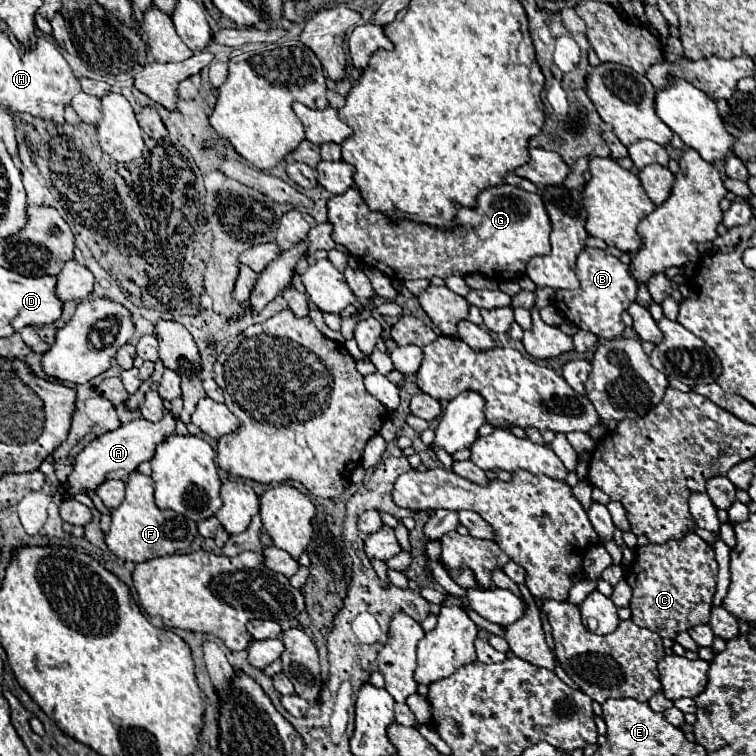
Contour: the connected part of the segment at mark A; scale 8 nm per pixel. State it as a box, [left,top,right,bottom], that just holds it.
[60,411,176,501]

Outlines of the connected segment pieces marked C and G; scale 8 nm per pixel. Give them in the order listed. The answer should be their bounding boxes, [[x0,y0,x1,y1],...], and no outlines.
[[626,533,718,639],[328,185,550,281]]

